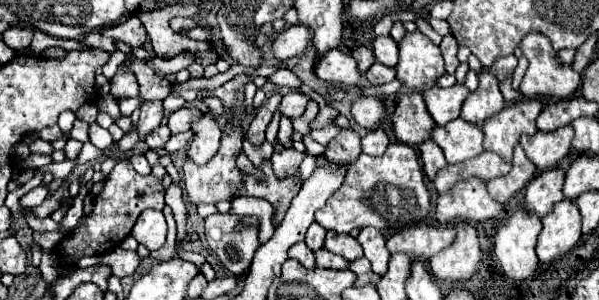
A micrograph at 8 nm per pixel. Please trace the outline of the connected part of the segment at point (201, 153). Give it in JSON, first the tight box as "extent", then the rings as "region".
{"extent":[188,113,222,165],"region":[[[204,113],[200,117],[200,121],[192,123],[192,129],[194,129],[196,135],[194,135],[194,141],[188,147],[188,157],[196,165],[204,165],[216,155],[216,151],[220,147],[222,131],[218,127],[218,121],[210,113]]]}

